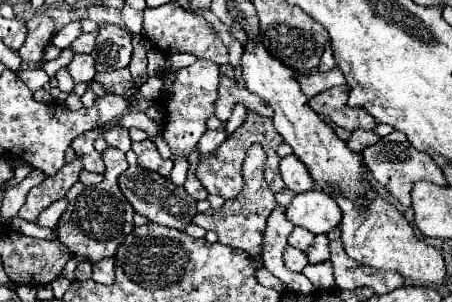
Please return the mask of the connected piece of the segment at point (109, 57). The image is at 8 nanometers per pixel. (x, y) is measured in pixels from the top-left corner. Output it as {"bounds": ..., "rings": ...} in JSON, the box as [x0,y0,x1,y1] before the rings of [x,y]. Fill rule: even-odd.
{"bounds":[92,24,132,72],"rings":[[[116,24],[102,26],[98,32],[96,48],[92,50],[92,58],[98,72],[126,68],[132,58],[130,34]]]}

